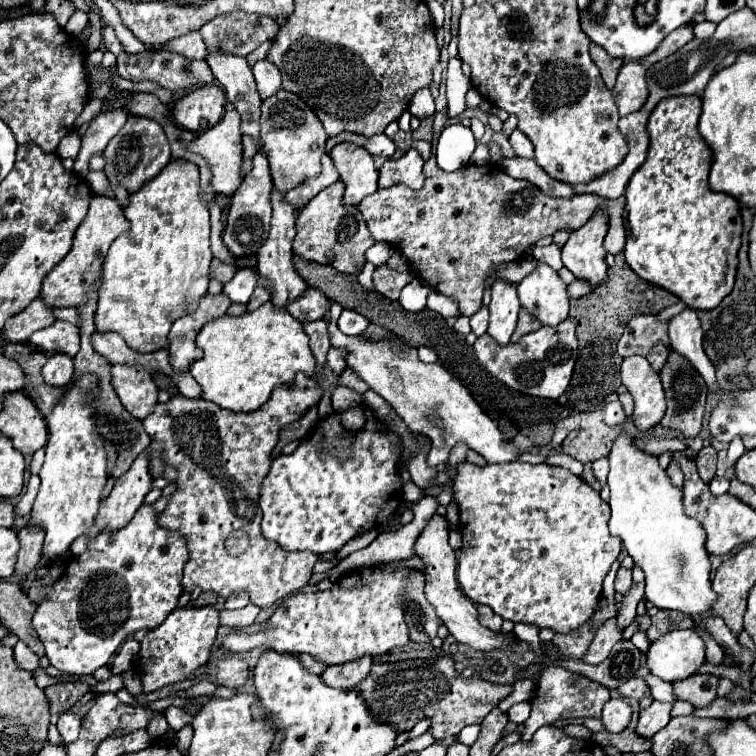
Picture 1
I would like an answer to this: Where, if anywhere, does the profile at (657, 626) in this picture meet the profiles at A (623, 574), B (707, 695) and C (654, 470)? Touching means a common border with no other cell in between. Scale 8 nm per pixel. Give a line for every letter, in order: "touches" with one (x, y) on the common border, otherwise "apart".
A: apart
B: apart
C: touches (678, 610)

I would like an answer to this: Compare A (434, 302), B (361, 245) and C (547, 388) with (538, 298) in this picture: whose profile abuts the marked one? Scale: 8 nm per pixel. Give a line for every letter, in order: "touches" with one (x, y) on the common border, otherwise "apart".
A: apart
B: apart
C: touches (555, 325)

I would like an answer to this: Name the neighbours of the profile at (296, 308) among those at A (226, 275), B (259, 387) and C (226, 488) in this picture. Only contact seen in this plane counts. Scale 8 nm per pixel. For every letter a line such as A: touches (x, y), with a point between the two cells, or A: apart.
A: apart
B: touches (293, 316)
C: touches (312, 320)

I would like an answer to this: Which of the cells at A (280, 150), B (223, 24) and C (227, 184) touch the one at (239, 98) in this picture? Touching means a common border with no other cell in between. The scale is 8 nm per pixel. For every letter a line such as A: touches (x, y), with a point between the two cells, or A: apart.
A: touches (259, 128)
B: touches (228, 54)
C: touches (239, 121)

